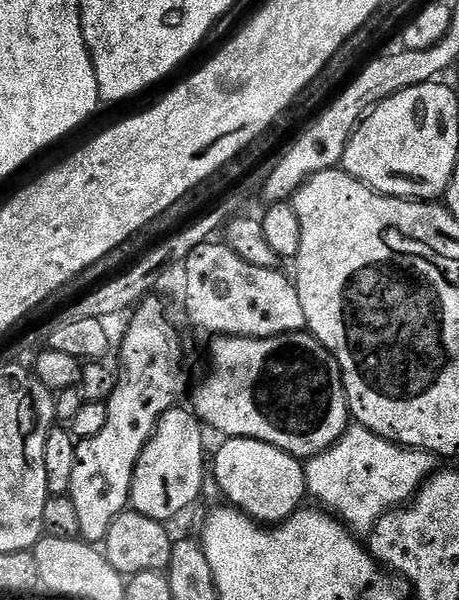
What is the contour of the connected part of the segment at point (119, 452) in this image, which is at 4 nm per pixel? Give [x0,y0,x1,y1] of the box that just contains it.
[70,294,182,545]

